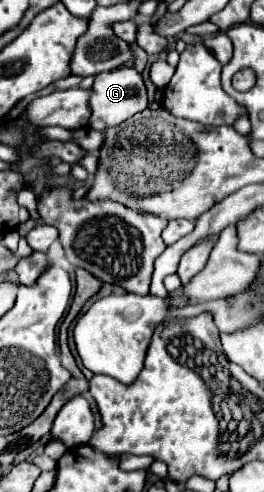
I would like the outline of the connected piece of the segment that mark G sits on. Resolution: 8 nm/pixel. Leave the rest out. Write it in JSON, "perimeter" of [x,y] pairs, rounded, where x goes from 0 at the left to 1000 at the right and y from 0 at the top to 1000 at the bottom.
{"perimeter":[[[455,136],[455,140],[364,152],[364,165],[356,165],[348,181],[356,181],[356,197],[341,201],[348,238],[333,246],[333,258],[371,262],[371,266],[394,266],[402,258],[455,254],[462,246],[477,246],[508,230],[523,230],[523,226],[561,217],[545,165],[538,165],[530,148],[508,136]]]}

